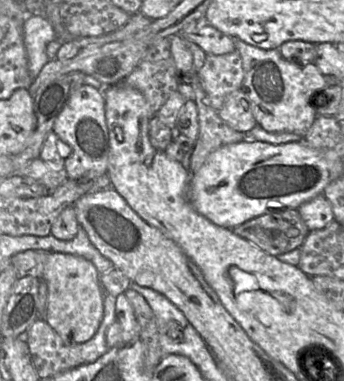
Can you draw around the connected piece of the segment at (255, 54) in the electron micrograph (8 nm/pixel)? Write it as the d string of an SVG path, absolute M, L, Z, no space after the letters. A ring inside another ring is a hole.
M234 39L234 42L243 63L242 89L252 101L257 124L267 132L289 132L304 138L317 118L312 100L328 86L327 78L314 63L299 67L284 59L278 49L260 49L239 39Z

